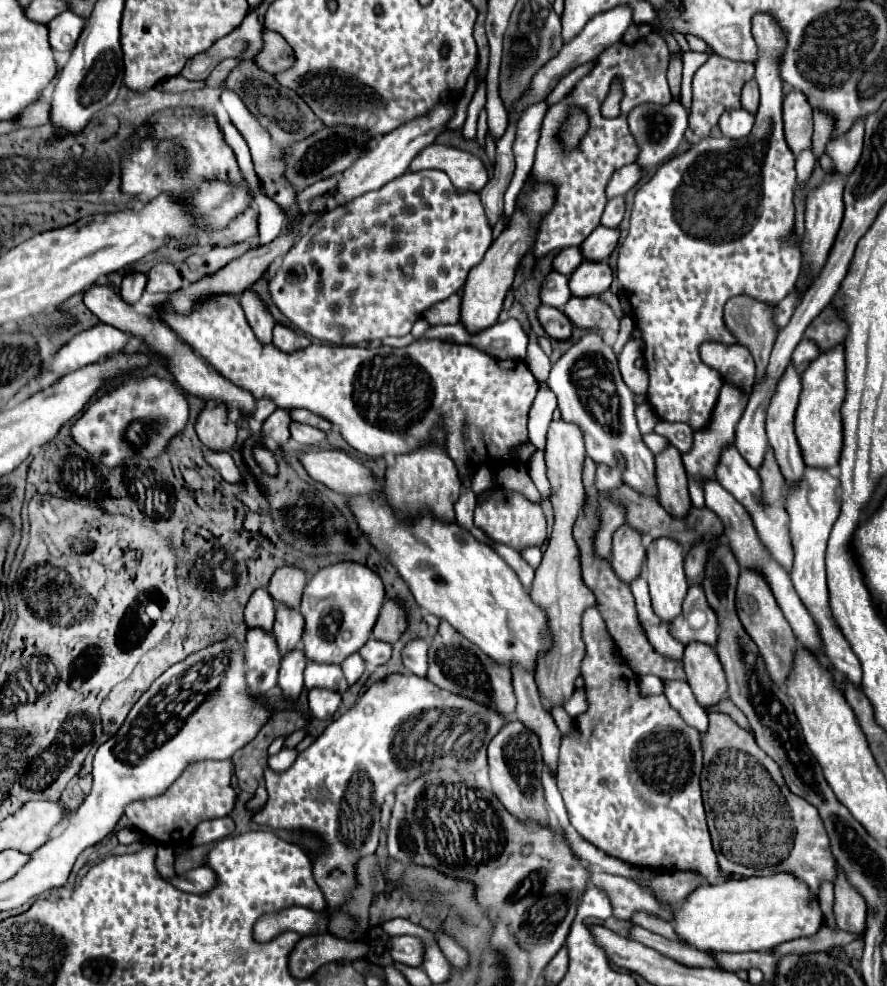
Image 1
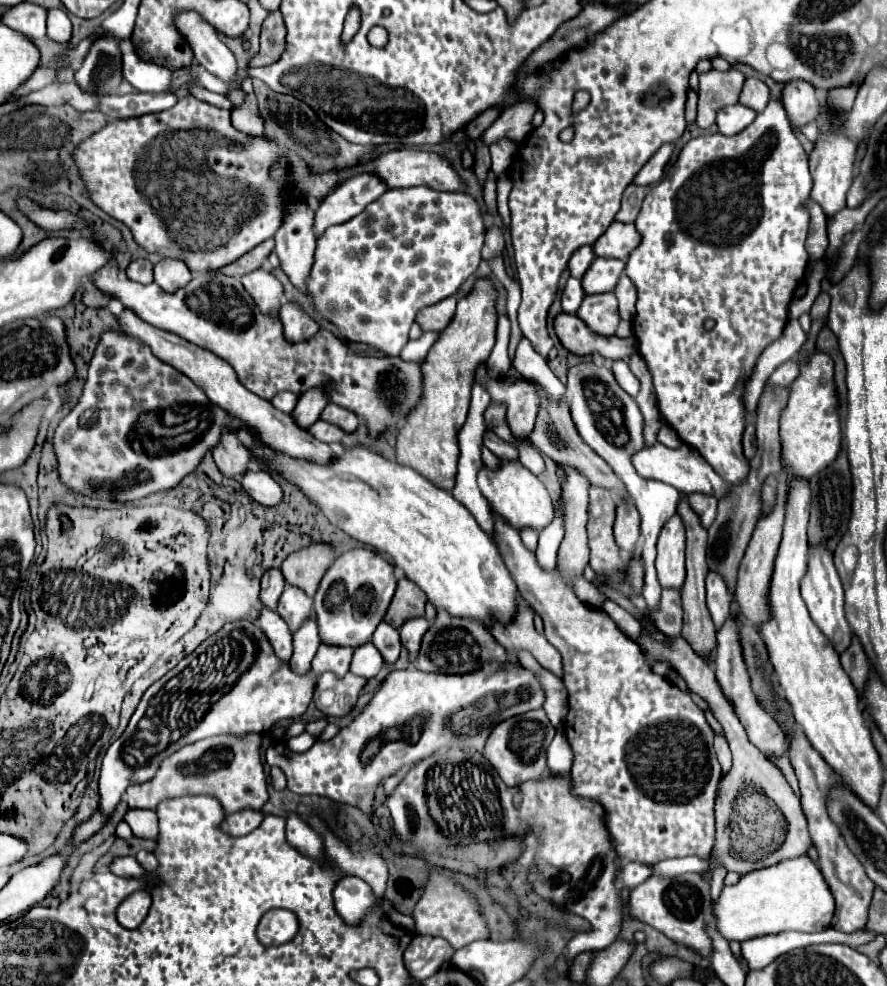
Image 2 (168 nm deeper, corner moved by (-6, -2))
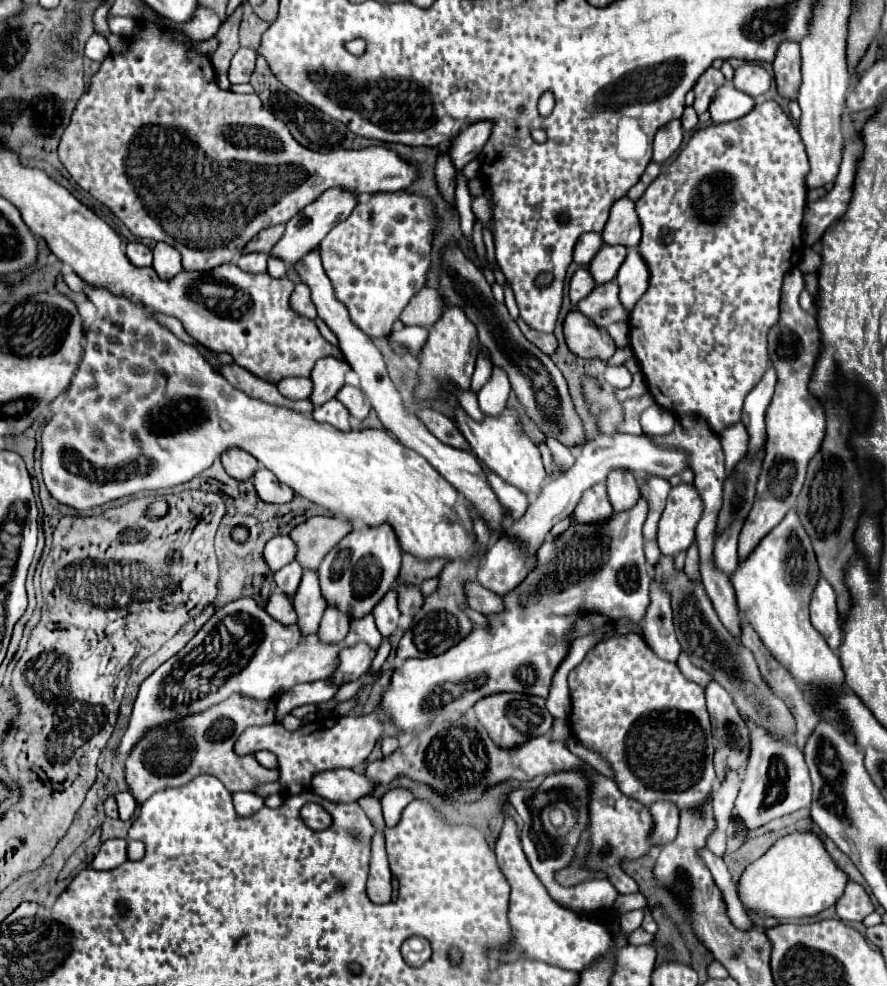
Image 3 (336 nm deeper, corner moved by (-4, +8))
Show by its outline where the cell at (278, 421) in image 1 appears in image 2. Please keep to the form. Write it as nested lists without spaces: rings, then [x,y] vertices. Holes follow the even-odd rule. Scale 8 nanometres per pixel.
[[[312,389],[304,395],[300,395],[294,411],[290,413],[290,417],[296,421],[296,425],[310,427],[312,423],[316,423],[320,411],[328,405],[328,397],[324,397],[324,389]]]

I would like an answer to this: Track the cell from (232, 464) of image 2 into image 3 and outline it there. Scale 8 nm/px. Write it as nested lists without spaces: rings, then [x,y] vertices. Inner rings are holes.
[[[230,449],[222,455],[222,465],[226,469],[226,473],[238,481],[248,481],[254,477],[254,473],[258,471],[260,463],[250,457],[250,453],[246,451],[238,451],[238,449]]]

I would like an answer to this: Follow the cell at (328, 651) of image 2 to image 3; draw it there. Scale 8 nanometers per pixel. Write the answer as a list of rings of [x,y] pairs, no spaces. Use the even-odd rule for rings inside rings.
[[[328,605],[324,611],[324,617],[320,621],[318,637],[324,643],[340,643],[346,637],[348,623],[350,623],[348,615],[344,615],[336,605]]]

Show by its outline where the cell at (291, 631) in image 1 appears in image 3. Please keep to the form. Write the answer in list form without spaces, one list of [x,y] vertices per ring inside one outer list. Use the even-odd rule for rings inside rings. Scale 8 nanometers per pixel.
[[[292,561],[292,563],[288,563],[286,567],[282,567],[282,571],[278,571],[278,573],[274,573],[274,581],[276,581],[276,585],[286,593],[286,595],[294,595],[294,591],[298,589],[298,583],[300,583],[300,579],[302,579],[302,565],[298,563],[298,561]]]

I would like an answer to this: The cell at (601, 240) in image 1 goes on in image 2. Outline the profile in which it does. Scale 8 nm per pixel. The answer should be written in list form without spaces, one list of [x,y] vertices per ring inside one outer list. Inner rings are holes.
[[[612,223],[606,233],[594,243],[596,257],[612,257],[612,259],[628,259],[628,253],[640,243],[640,235],[634,225]]]

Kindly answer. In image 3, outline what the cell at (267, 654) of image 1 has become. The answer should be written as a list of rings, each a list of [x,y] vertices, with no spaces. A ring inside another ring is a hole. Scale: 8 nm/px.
[[[276,591],[272,593],[272,597],[268,599],[268,605],[266,605],[266,611],[270,615],[274,615],[274,619],[278,619],[280,623],[296,623],[296,611],[294,611],[294,605],[292,605],[292,599],[288,595],[284,595],[282,591]]]

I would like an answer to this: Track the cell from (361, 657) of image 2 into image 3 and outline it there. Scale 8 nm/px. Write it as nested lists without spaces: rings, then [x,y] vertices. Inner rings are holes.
[[[372,613],[370,615],[364,615],[360,619],[350,619],[350,631],[344,639],[346,645],[354,645],[354,643],[370,643],[374,647],[374,651],[378,649],[380,641],[382,641],[382,635],[380,631],[376,629],[376,623],[374,623],[374,617]]]

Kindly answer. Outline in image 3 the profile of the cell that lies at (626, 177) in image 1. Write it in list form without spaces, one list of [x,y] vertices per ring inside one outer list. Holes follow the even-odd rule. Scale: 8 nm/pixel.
[[[674,119],[662,129],[658,129],[654,137],[654,159],[652,161],[664,163],[680,147],[682,137],[684,137],[684,129],[680,125],[680,119]]]

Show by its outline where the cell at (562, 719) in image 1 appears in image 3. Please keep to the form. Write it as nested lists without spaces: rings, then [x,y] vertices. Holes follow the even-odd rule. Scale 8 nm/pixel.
[[[600,433],[598,437],[594,437],[592,441],[588,441],[580,449],[576,463],[566,473],[562,473],[560,477],[556,477],[554,481],[550,481],[542,487],[538,497],[534,501],[530,501],[526,515],[522,515],[510,527],[506,527],[504,535],[498,537],[498,541],[486,551],[484,563],[478,569],[476,581],[482,587],[486,587],[498,595],[504,595],[506,591],[514,589],[514,585],[518,585],[526,577],[526,573],[528,573],[526,561],[536,553],[536,549],[542,545],[542,541],[546,539],[550,529],[560,519],[564,519],[566,515],[570,515],[574,511],[576,503],[580,501],[580,497],[586,489],[590,489],[596,483],[604,483],[608,473],[614,467],[630,469],[634,473],[650,473],[650,475],[672,477],[672,475],[684,471],[688,467],[688,463],[686,463],[684,451],[670,449],[670,447],[658,447],[652,443],[652,439],[648,435],[636,437],[636,435],[624,435],[624,433],[614,433],[614,435],[606,435],[606,433],[602,435]]]

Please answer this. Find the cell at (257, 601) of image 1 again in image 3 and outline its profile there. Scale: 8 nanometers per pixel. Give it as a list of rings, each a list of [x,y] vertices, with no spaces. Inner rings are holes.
[[[278,535],[278,537],[274,537],[274,539],[270,539],[266,543],[264,557],[266,557],[266,563],[270,565],[270,569],[278,571],[286,563],[294,561],[294,557],[296,557],[296,545],[290,539],[290,535]]]

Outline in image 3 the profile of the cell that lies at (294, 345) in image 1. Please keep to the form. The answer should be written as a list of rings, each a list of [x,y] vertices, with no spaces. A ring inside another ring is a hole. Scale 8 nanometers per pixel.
[[[298,283],[292,297],[290,297],[290,305],[296,313],[300,315],[308,315],[310,319],[316,319],[316,307],[310,299],[310,289],[306,283]]]

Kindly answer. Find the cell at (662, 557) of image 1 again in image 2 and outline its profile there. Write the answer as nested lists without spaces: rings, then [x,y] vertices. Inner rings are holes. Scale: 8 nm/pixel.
[[[674,515],[662,529],[658,537],[658,557],[656,557],[656,571],[662,589],[682,589],[686,579],[686,565],[684,565],[684,523],[678,515]]]

